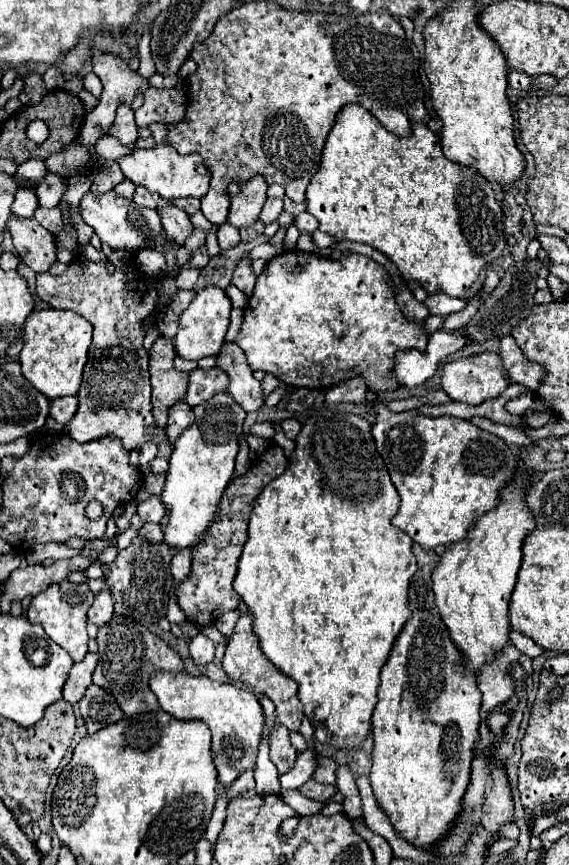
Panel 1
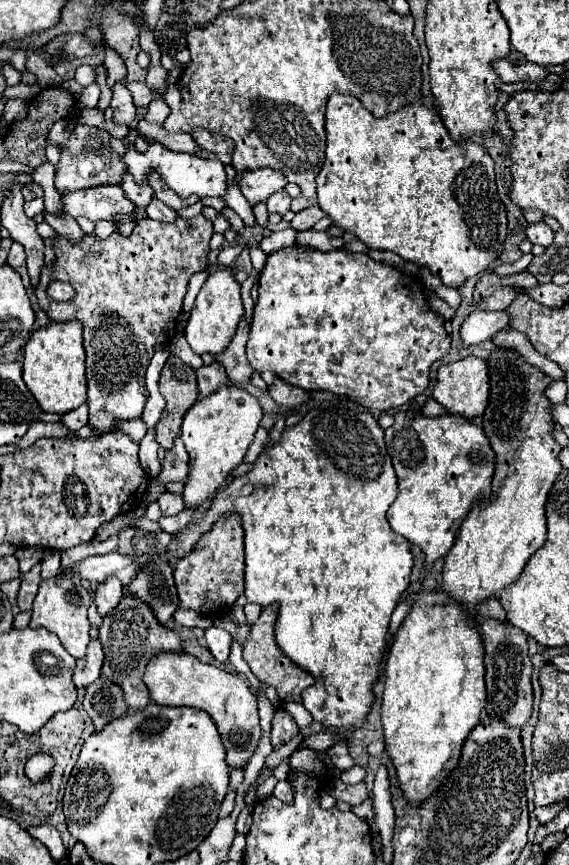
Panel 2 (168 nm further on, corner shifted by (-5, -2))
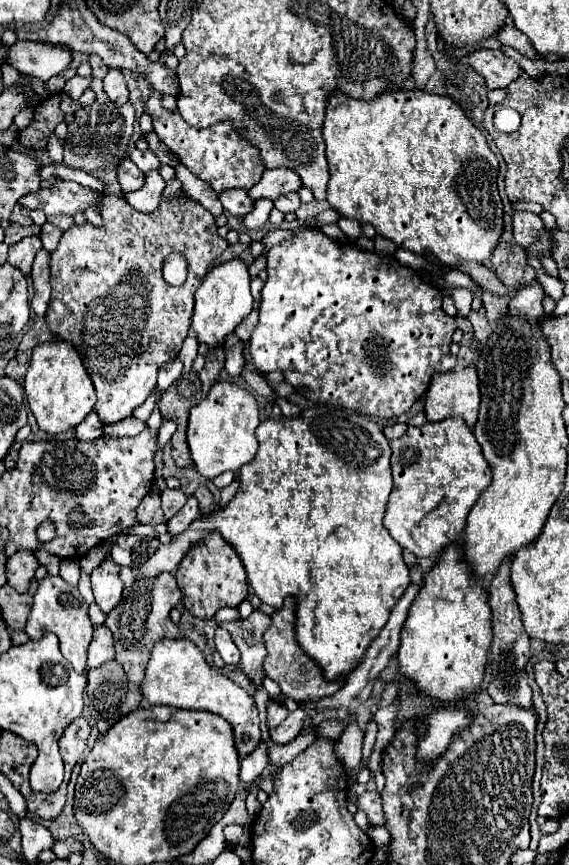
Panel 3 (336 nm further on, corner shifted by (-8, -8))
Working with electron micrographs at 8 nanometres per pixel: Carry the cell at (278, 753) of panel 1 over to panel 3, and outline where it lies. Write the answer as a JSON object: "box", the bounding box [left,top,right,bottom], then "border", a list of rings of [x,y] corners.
{"box":[267,700,289,728],"border":[[[269,700],[269,704],[267,704],[267,726],[277,728],[287,718],[287,714],[289,712],[287,712],[287,708],[283,704]]]}

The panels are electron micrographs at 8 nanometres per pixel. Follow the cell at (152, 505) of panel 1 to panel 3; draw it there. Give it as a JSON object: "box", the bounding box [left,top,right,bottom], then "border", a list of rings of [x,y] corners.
{"box":[161,490,187,518],"border":[[[165,490],[161,492],[161,508],[165,518],[173,518],[187,502],[187,496],[183,494],[183,490]]]}

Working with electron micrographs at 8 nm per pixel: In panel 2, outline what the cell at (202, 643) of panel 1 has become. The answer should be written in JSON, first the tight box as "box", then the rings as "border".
{"box":[206,628,232,662],"border":[[[208,628],[206,630],[206,644],[212,652],[212,656],[218,660],[218,662],[226,662],[228,656],[230,656],[230,648],[232,648],[232,636],[222,630],[222,628]]]}

